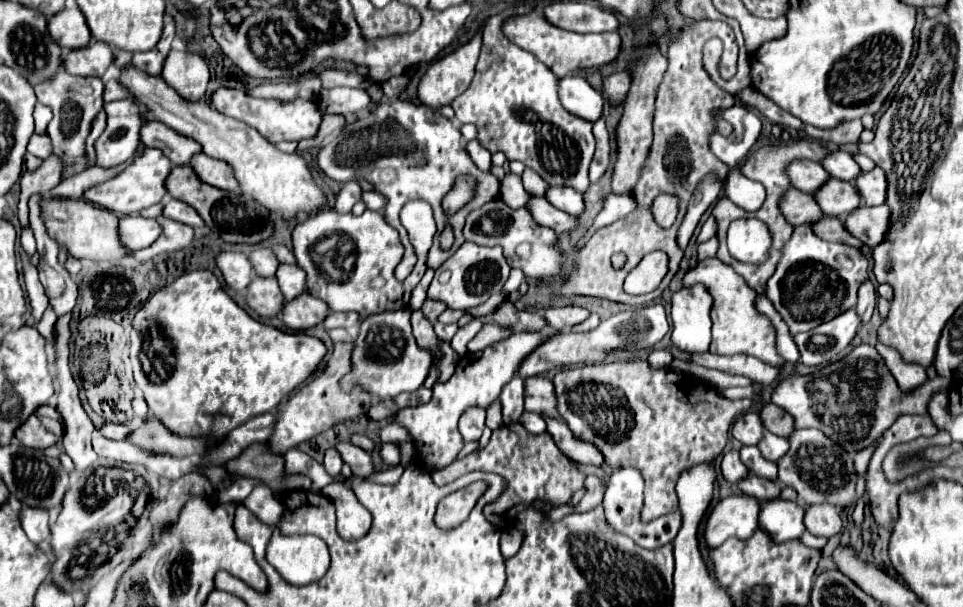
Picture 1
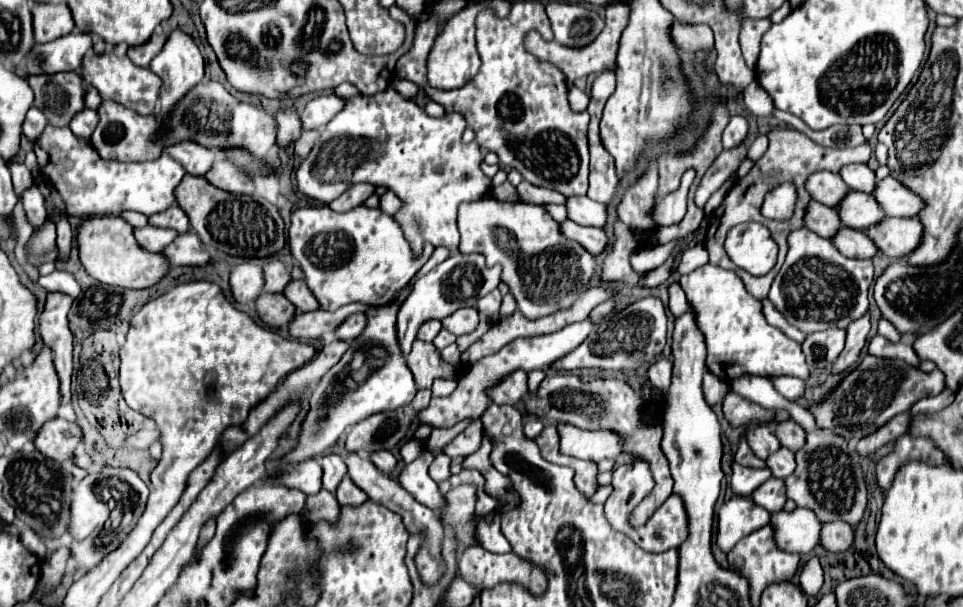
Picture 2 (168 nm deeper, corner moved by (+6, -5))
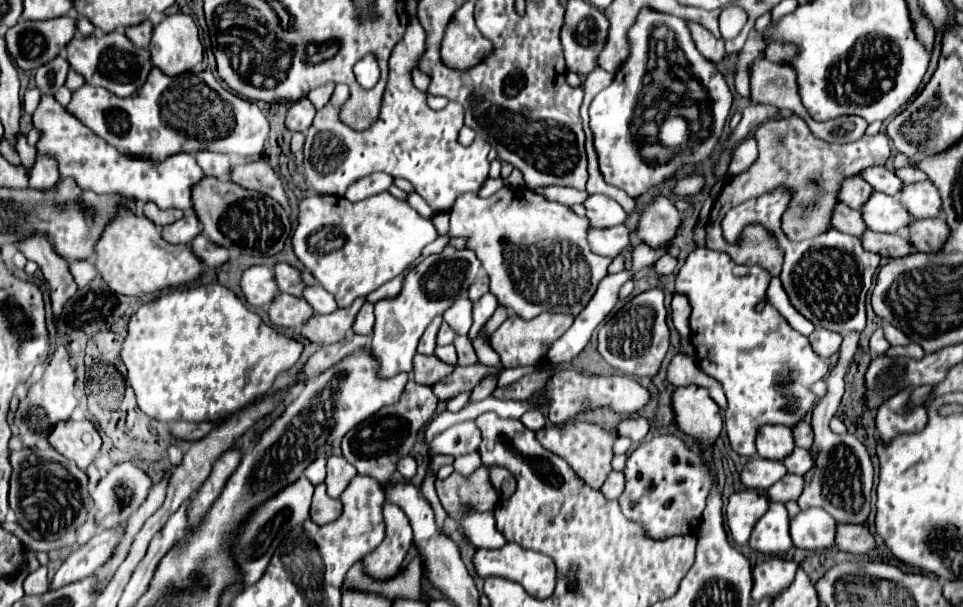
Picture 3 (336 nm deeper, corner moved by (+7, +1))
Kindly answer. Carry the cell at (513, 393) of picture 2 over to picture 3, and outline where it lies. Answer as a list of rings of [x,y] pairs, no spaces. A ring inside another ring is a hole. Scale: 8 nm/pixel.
[[[483,363],[457,365],[449,377],[445,377],[445,379],[437,381],[437,385],[433,385],[433,393],[437,399],[451,399],[463,391],[473,391],[475,385],[479,385],[479,381],[483,381],[489,375],[499,377],[499,369],[487,367]]]

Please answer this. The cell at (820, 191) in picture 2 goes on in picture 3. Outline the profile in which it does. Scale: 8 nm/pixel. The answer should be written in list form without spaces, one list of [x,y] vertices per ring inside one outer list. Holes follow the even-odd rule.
[[[857,175],[857,177],[845,177],[845,181],[841,183],[841,193],[837,193],[837,197],[841,197],[841,203],[849,205],[851,209],[861,209],[861,205],[869,199],[871,193],[873,187]]]

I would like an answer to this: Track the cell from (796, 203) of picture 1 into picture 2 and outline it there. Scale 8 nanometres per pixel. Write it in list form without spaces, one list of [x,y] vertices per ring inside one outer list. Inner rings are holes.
[[[818,201],[810,203],[808,213],[806,213],[806,227],[812,229],[814,233],[832,239],[840,229],[842,229],[842,221],[838,215],[838,209],[826,207]]]

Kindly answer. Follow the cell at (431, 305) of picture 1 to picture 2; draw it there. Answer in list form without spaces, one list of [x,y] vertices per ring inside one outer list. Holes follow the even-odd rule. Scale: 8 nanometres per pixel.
[[[432,319],[430,323],[424,323],[424,325],[420,327],[418,339],[420,339],[420,341],[432,341],[432,339],[440,333],[440,329],[442,329],[442,323],[440,323],[438,319]]]

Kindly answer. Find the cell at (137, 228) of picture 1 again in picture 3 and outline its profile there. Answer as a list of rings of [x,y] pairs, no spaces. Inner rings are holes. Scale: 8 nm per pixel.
[[[187,213],[179,221],[165,225],[161,229],[161,233],[163,233],[165,241],[169,241],[169,243],[189,243],[197,233],[201,233],[201,227],[199,227],[197,217],[193,213]]]

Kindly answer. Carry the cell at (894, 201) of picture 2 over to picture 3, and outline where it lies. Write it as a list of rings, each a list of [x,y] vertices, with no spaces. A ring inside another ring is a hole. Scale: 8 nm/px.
[[[929,179],[905,185],[905,193],[901,193],[899,201],[901,205],[905,205],[905,209],[909,209],[909,215],[913,219],[927,219],[941,215],[941,197],[937,187]]]

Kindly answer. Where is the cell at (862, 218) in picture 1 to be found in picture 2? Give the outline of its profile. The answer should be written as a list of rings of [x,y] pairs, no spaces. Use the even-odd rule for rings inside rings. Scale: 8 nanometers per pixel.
[[[886,217],[886,223],[870,227],[870,231],[866,233],[874,239],[874,243],[884,255],[888,255],[890,259],[902,259],[920,245],[924,227],[918,217],[914,219]]]

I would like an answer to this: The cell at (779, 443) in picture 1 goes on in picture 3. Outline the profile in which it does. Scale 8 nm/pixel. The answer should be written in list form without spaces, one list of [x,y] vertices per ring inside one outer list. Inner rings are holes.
[[[795,447],[793,453],[789,453],[789,457],[785,457],[783,465],[787,467],[789,473],[803,475],[803,473],[807,473],[813,467],[813,457],[811,457],[811,453],[807,449]]]

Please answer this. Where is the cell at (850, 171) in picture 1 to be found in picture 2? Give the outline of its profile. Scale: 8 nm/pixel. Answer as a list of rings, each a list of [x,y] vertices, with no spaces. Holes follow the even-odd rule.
[[[854,165],[854,167],[844,167],[840,171],[842,179],[854,189],[854,191],[864,191],[864,193],[874,193],[876,189],[876,173],[868,165]]]

